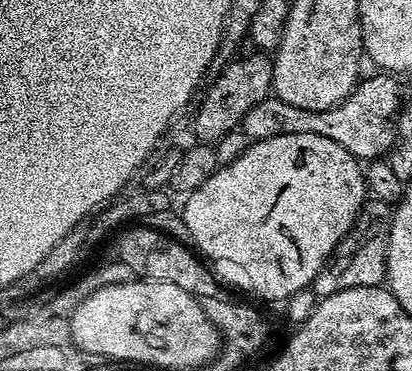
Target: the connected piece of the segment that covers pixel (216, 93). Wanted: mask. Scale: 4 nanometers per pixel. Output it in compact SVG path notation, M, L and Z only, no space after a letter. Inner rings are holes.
M249 51L249 54L238 55L228 62L229 65L213 82L208 82L209 90L193 117L193 133L198 142L216 143L236 130L242 119L264 97L270 96L273 87L273 62L264 52Z

